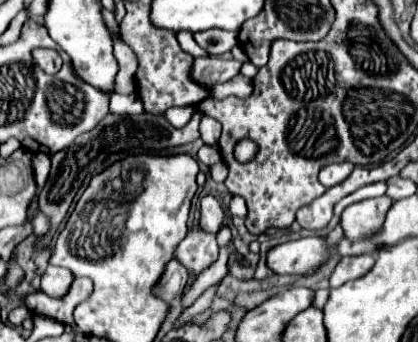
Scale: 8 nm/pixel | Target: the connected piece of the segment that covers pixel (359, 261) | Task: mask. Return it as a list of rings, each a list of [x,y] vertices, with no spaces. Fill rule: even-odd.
[[[353,255],[353,257],[341,257],[339,263],[335,265],[329,283],[331,287],[341,287],[347,281],[363,277],[375,263],[373,255]]]

